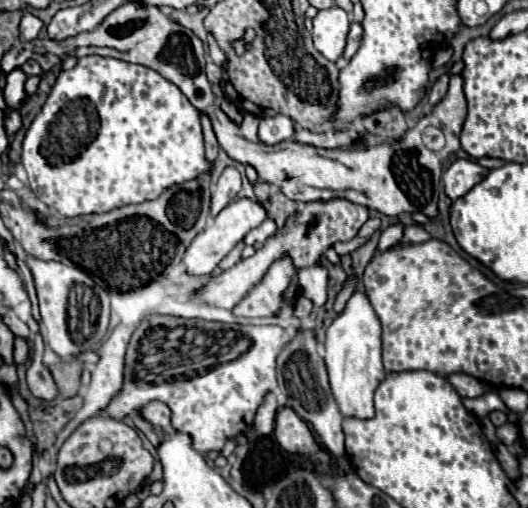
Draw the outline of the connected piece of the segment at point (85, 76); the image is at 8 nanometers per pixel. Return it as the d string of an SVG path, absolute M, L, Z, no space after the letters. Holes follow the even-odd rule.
M84 56L74 68L58 74L46 104L26 132L22 164L28 174L28 186L40 202L66 208L86 206L86 214L110 212L128 204L156 200L166 188L210 172L210 164L204 158L200 112L194 110L178 86L148 66L104 56ZM60 140L78 140L78 150L74 154L68 154L68 150L64 150L64 154L60 154L60 150L52 152L50 146L60 144Z

